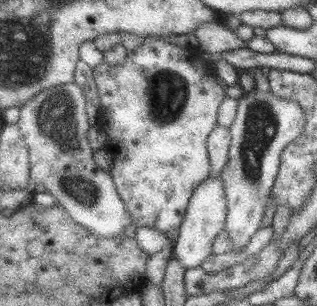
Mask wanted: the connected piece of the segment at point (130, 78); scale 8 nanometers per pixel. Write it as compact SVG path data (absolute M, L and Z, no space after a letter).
M159 36L143 38L136 50L126 52L122 64L110 66L103 61L92 68L92 73L100 99L99 127L106 132L108 149L113 154L109 173L114 188L135 227L154 228L174 241L193 189L209 177L206 141L217 125L217 110L225 90L218 85L215 70L202 58L200 48L178 47Z

